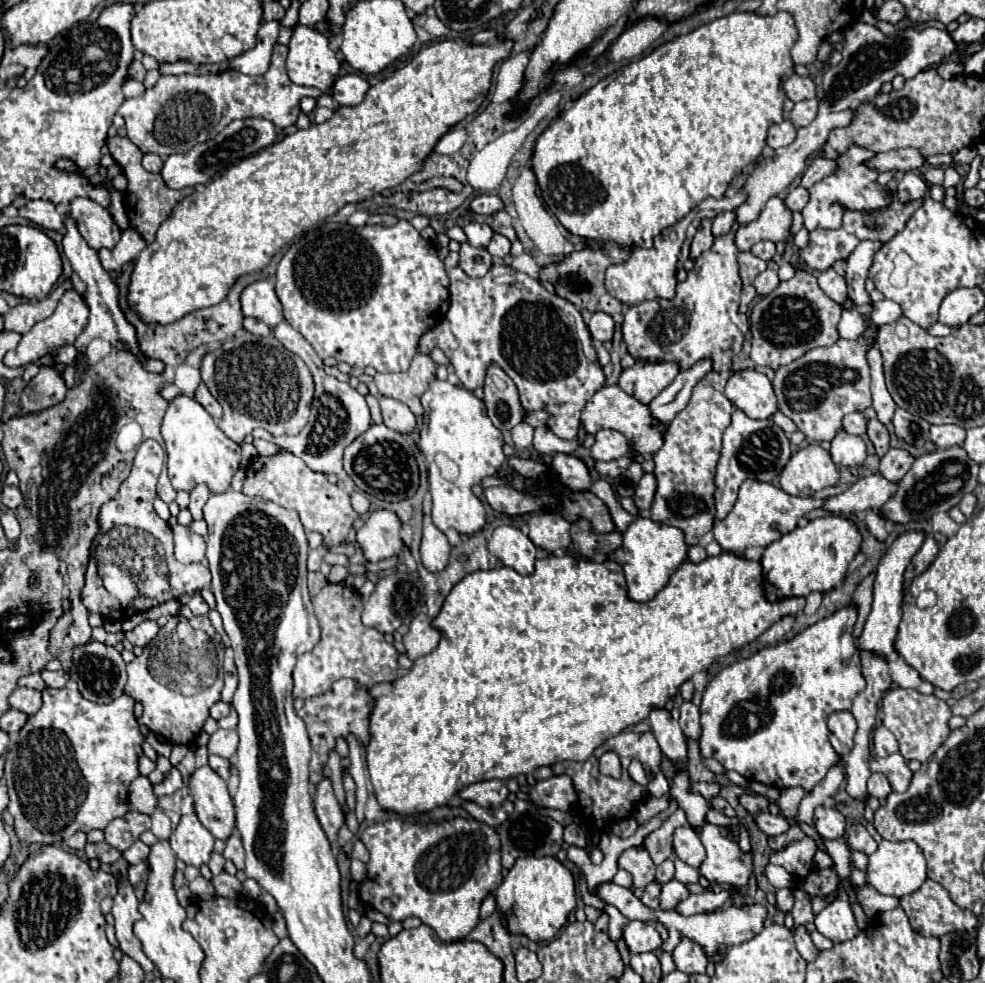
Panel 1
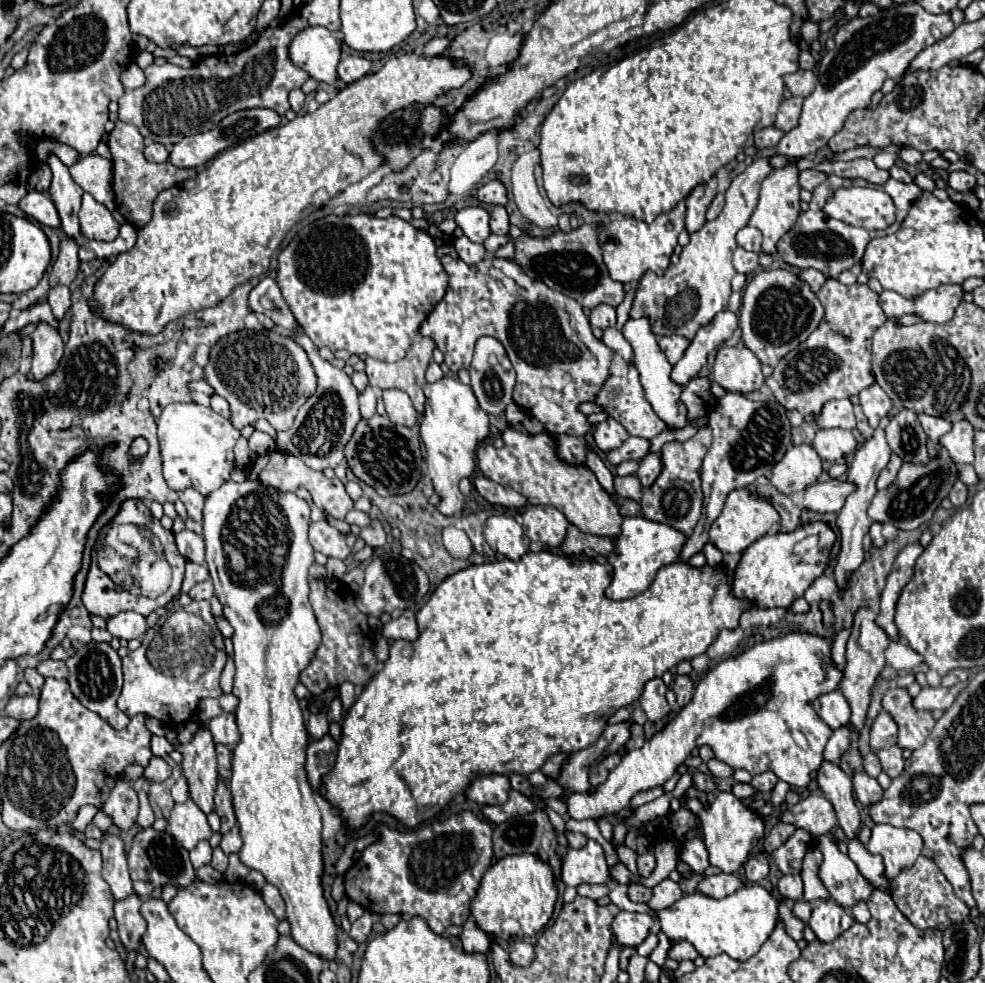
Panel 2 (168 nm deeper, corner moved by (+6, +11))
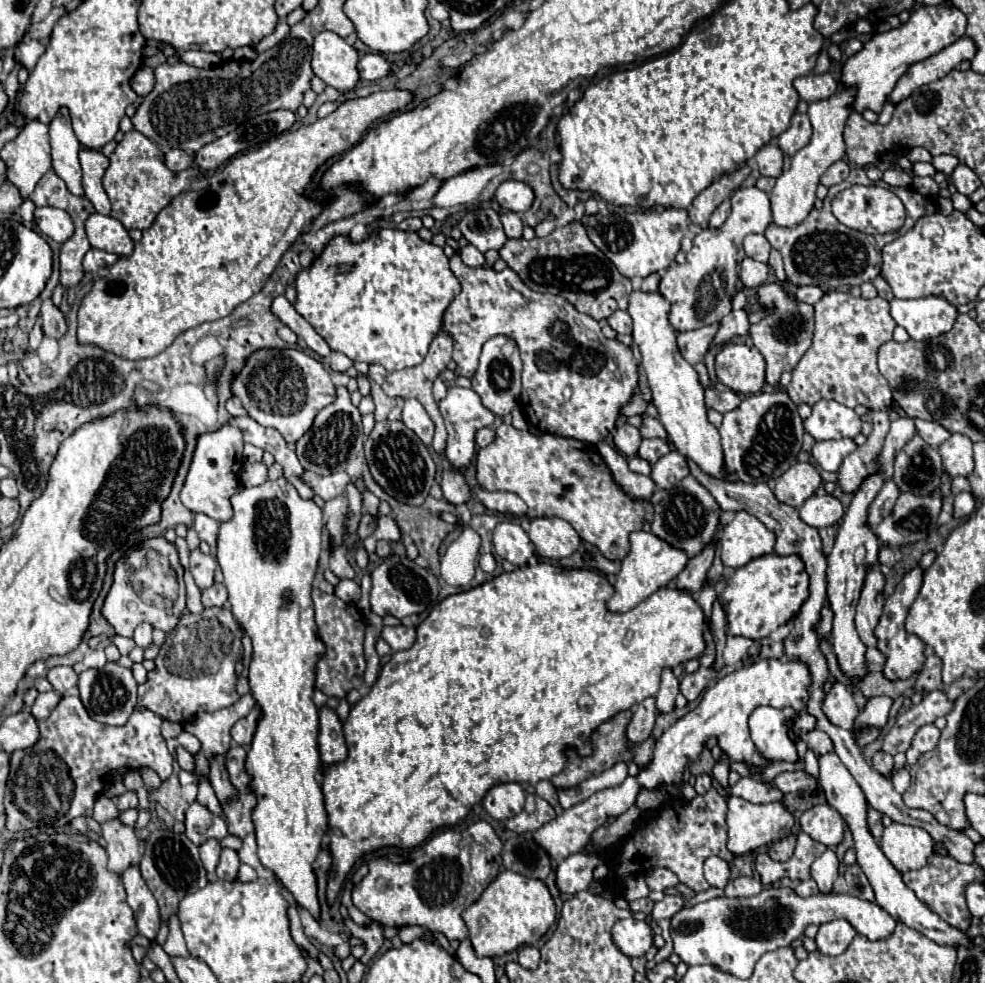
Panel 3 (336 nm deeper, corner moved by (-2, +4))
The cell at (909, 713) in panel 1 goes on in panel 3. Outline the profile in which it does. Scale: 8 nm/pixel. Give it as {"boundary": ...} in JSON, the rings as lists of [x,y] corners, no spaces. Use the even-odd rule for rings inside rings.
{"boundary":[[[925,725],[921,727],[917,733],[915,733],[915,739],[911,743],[911,749],[907,751],[907,763],[909,765],[915,765],[917,759],[927,753],[927,751],[933,751],[939,743],[939,729],[933,727],[933,725]]]}

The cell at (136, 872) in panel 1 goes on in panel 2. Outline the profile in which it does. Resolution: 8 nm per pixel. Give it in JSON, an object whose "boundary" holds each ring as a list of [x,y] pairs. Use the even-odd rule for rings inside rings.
{"boundary":[[[145,828],[135,836],[127,858],[129,858],[131,880],[133,880],[133,888],[137,896],[151,896],[153,888],[165,886],[165,884],[175,884],[179,888],[185,888],[195,880],[195,870],[189,862],[189,852],[181,848],[181,844],[177,844],[175,840],[171,844],[169,834],[157,832],[153,828]]]}

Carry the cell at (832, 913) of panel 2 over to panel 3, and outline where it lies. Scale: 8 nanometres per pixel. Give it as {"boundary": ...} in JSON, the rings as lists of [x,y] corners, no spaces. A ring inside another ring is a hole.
{"boundary":[[[837,919],[833,923],[823,923],[819,927],[815,943],[819,953],[823,955],[841,955],[855,935],[857,931],[853,931],[853,927],[845,919]]]}

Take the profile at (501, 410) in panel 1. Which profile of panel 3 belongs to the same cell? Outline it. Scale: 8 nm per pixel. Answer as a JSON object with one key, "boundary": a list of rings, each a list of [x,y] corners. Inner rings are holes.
{"boundary":[[[503,335],[489,339],[483,345],[479,369],[477,369],[475,377],[471,379],[471,383],[473,383],[473,391],[481,397],[483,405],[489,411],[493,411],[499,417],[511,413],[517,407],[519,393],[521,393],[521,359],[519,359],[517,343],[509,337],[503,337]]]}

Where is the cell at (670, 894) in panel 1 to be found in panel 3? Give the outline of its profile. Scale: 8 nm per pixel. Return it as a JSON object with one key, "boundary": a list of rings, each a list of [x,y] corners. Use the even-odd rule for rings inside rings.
{"boundary":[[[665,895],[659,903],[655,903],[655,907],[653,907],[653,911],[651,911],[651,919],[653,919],[653,921],[669,919],[669,917],[673,917],[681,907],[683,907],[683,899],[681,899],[681,897]]]}

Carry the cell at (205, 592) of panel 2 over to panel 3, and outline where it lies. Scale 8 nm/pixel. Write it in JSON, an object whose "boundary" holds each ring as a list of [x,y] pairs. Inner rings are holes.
{"boundary":[[[215,583],[213,587],[203,591],[203,605],[205,607],[223,607],[227,603],[227,589],[223,583]]]}

